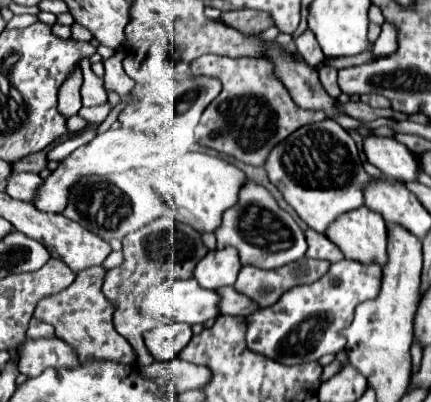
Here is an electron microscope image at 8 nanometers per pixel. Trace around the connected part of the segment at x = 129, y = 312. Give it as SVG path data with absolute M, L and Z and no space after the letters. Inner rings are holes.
M166 216L124 236L122 244L124 244L124 262L118 268L112 268L106 272L102 290L106 298L116 304L116 314L114 314L116 330L132 344L136 352L136 362L140 366L148 366L154 362L154 358L146 350L142 336L144 332L152 330L156 322L140 316L136 308L136 296L142 294L148 286L154 286L156 282L162 282L168 278L192 278L192 268L196 268L196 262L200 262L200 258L208 254L208 248L204 246L200 232L196 232L192 226L182 222L166 224Z

